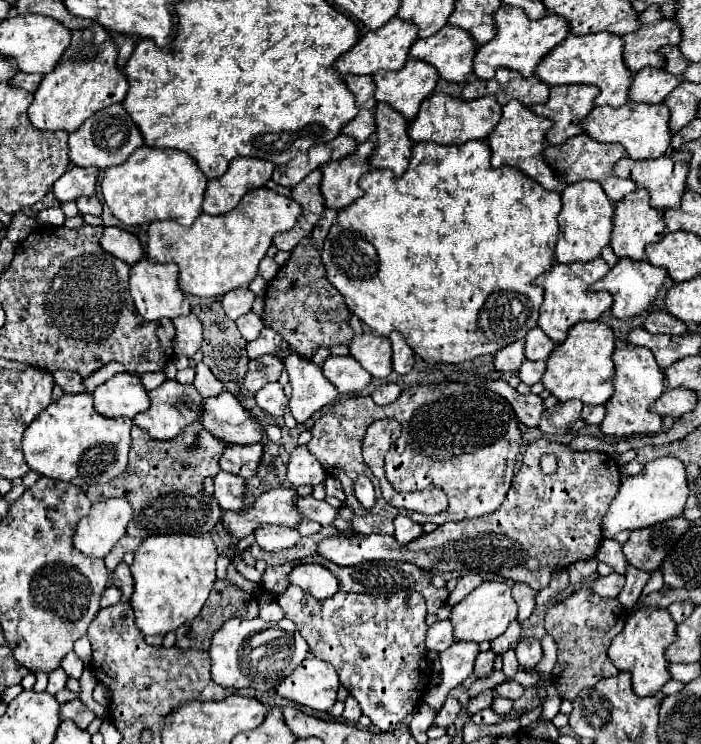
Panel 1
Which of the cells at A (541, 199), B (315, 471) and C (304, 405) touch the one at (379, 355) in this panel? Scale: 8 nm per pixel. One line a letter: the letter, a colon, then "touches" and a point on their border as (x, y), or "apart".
A: touches (380, 335)
B: apart
C: apart

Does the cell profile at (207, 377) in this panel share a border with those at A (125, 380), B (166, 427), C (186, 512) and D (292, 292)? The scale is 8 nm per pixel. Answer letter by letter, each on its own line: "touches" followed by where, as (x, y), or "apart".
A: apart
B: touches (198, 391)
C: apart
D: apart

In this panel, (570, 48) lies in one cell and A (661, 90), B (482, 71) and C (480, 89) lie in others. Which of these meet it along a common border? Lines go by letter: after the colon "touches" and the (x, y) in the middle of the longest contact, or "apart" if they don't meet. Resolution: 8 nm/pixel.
A: touches (629, 87)
B: touches (549, 52)
C: touches (541, 80)

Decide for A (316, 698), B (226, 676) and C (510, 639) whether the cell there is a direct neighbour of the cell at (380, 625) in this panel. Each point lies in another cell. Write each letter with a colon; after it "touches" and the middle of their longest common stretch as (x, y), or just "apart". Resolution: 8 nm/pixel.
A: touches (329, 663)
B: touches (299, 632)
C: apart

